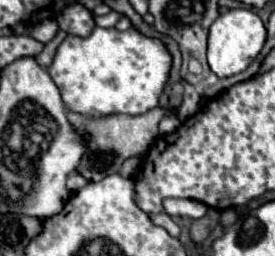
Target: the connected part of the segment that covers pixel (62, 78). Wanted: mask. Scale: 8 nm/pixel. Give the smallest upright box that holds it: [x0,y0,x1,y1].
[49,27,171,119]

